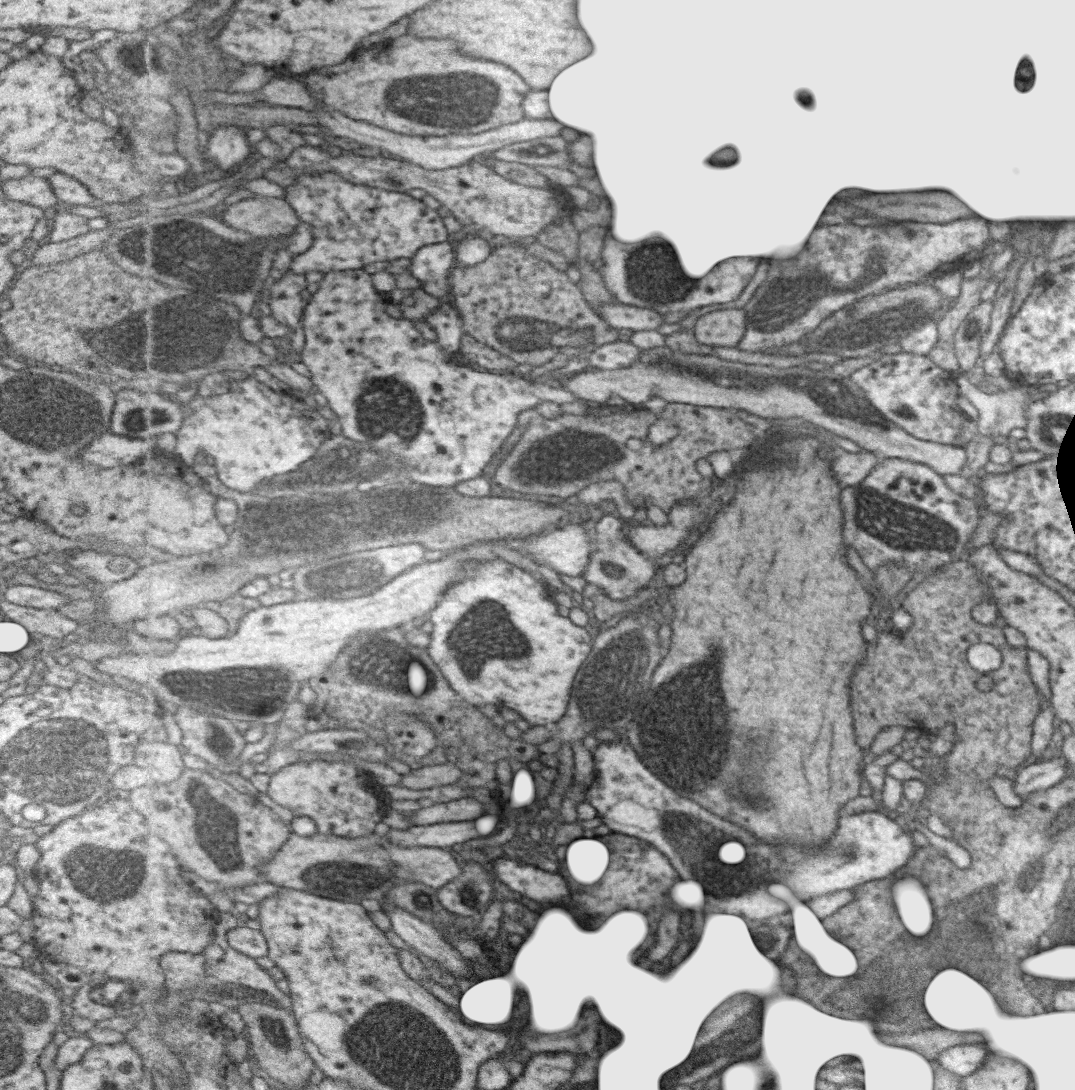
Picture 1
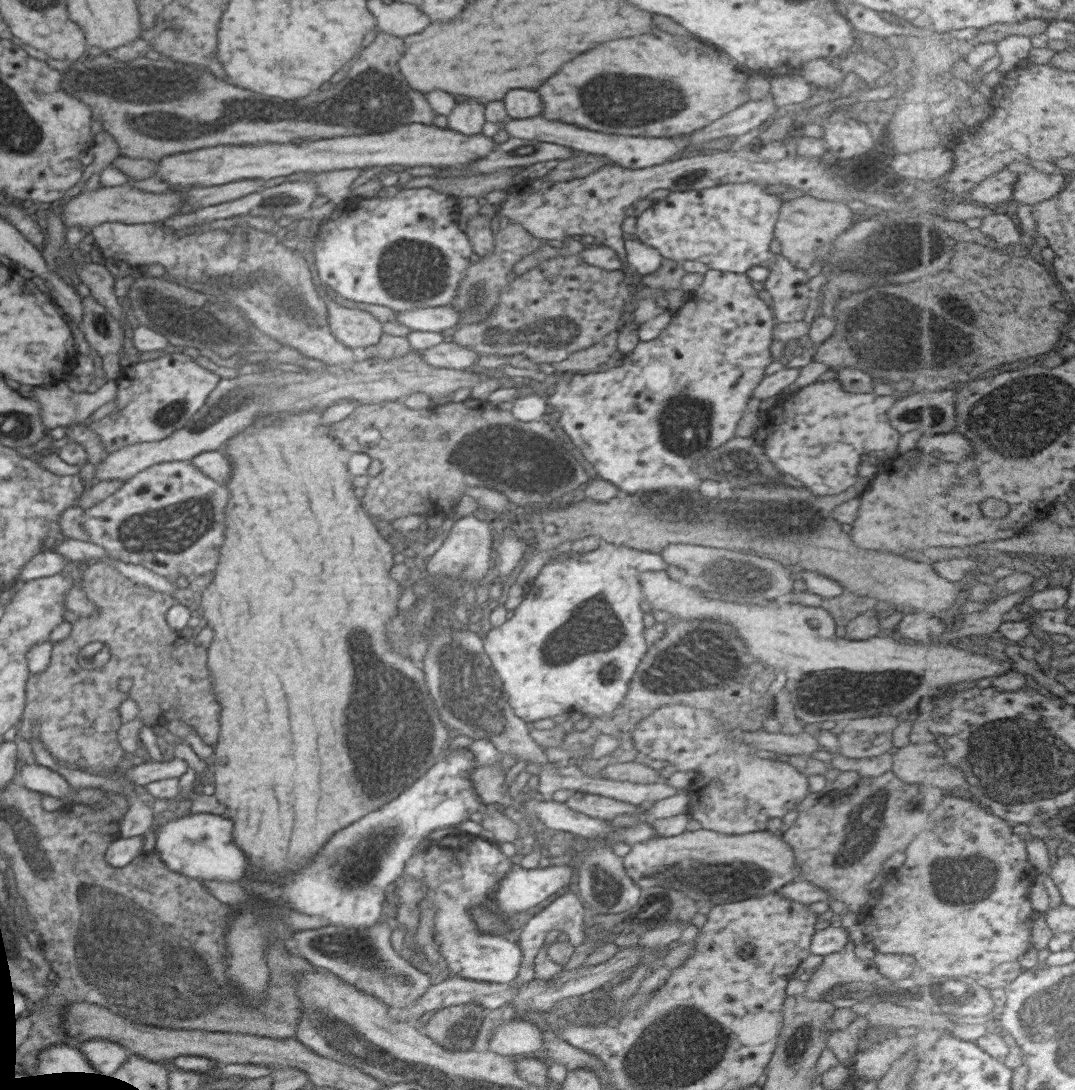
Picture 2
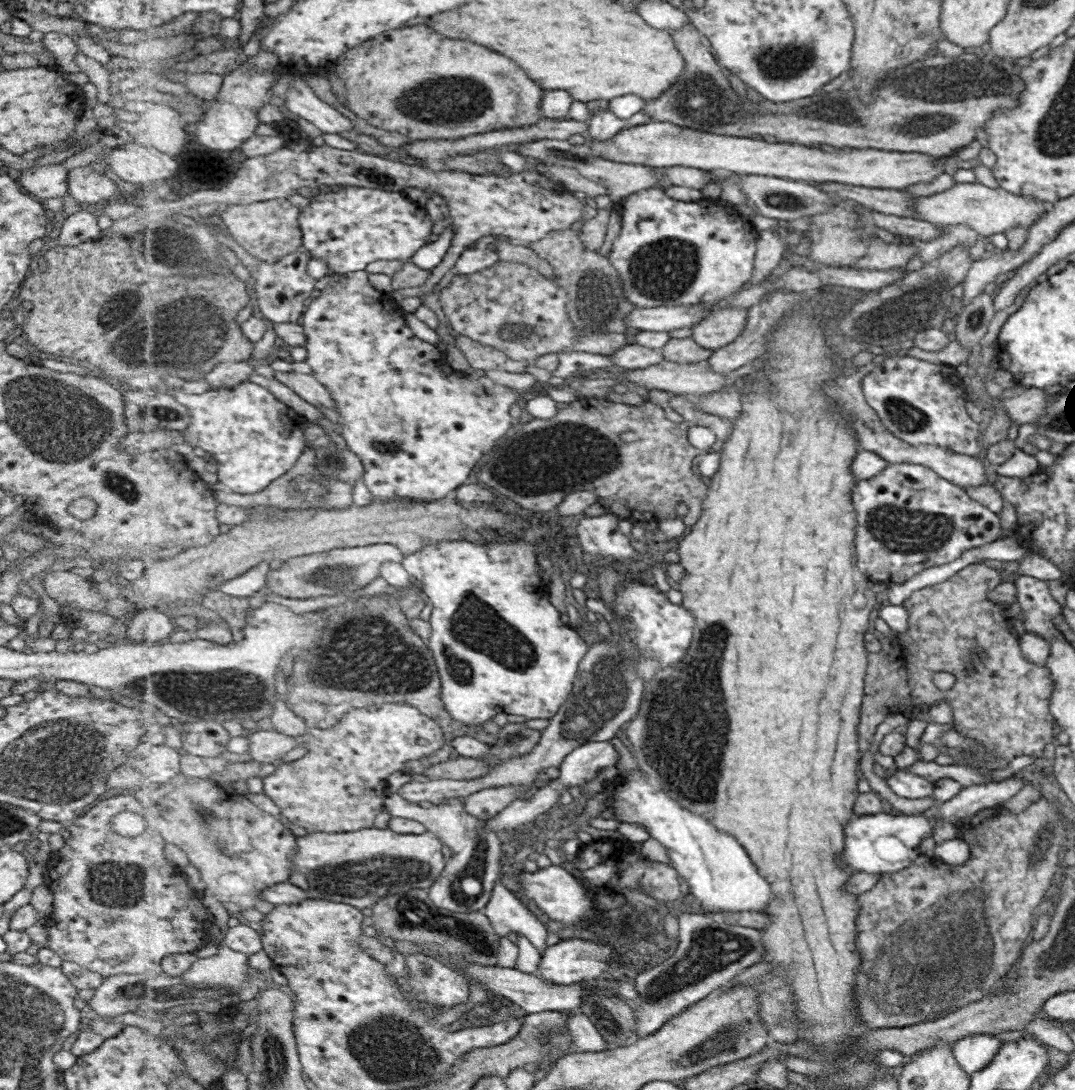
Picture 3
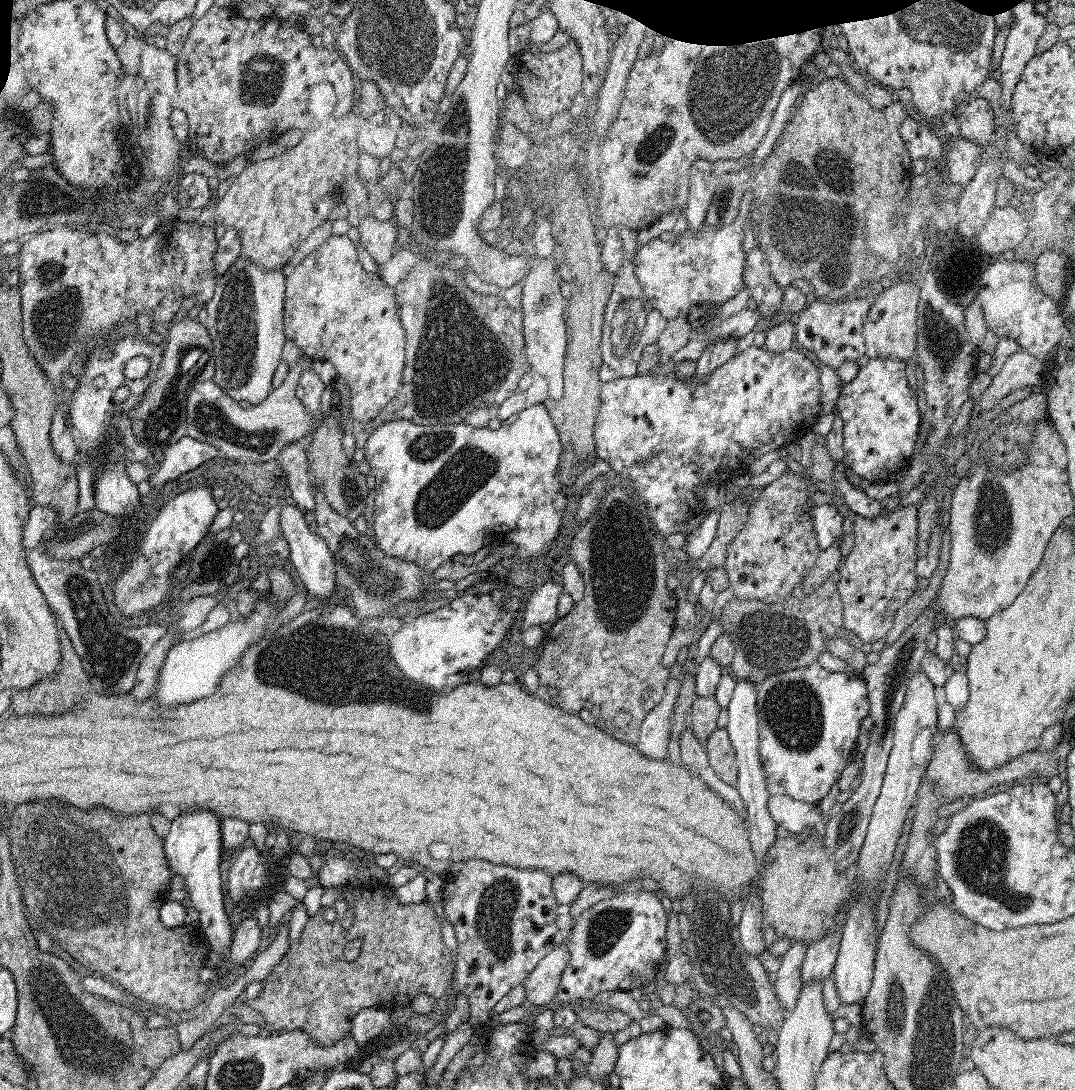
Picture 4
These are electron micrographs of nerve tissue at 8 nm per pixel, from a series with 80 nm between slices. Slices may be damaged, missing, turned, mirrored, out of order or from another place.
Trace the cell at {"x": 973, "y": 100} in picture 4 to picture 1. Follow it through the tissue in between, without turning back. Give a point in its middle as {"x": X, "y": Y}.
{"x": 37, "y": 191}

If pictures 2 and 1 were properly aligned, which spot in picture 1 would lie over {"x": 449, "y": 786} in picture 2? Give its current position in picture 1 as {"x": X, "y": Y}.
{"x": 625, "y": 786}

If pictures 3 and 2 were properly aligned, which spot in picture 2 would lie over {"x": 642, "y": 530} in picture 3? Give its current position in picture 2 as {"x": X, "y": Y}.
{"x": 432, "y": 530}

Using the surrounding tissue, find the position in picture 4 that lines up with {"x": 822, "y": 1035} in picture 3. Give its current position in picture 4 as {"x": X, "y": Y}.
{"x": 11, "y": 753}

